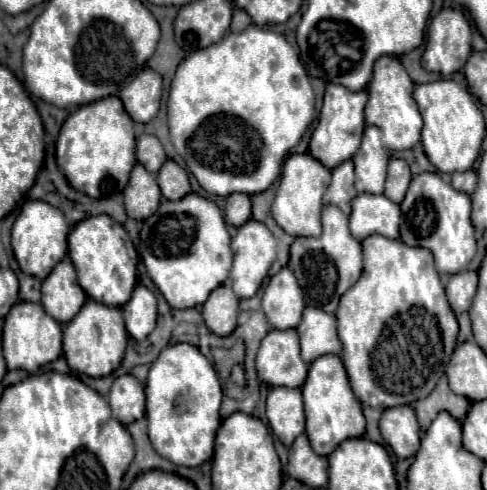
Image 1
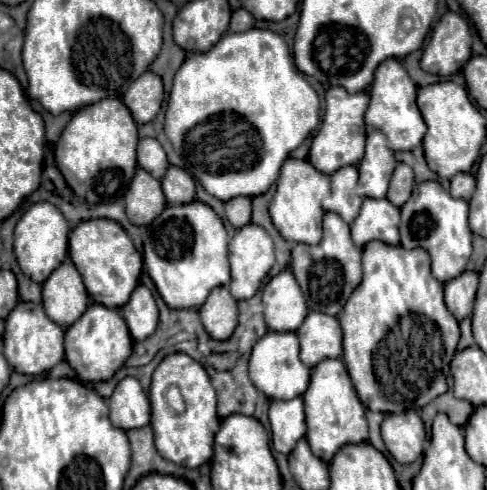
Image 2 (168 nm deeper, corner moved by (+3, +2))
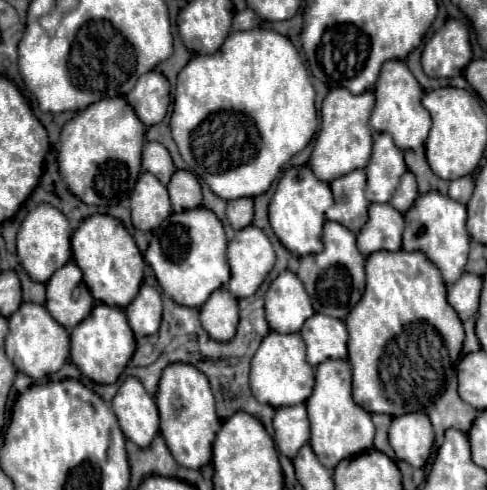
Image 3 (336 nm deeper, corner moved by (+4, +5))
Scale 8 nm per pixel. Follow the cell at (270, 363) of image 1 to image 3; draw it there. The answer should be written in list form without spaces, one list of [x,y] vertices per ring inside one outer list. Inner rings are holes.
[[[269,331],[269,335],[261,341],[253,361],[251,361],[251,391],[261,403],[269,403],[273,407],[283,405],[299,405],[305,403],[313,391],[315,367],[307,365],[303,339],[299,333],[283,335],[277,331]]]

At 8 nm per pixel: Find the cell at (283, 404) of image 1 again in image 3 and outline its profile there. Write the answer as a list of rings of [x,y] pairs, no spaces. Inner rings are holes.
[[[291,405],[291,407],[279,407],[275,409],[273,417],[275,427],[275,445],[277,449],[293,459],[301,445],[309,441],[309,419],[305,405]]]

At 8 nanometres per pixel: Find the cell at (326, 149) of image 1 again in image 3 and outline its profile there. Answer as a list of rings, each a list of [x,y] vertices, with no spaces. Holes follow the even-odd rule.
[[[337,87],[331,89],[321,107],[321,131],[317,133],[315,147],[309,159],[309,167],[321,179],[331,183],[335,177],[349,173],[351,169],[363,169],[371,155],[371,129],[369,115],[373,109],[375,97],[371,91],[353,95],[349,89]]]

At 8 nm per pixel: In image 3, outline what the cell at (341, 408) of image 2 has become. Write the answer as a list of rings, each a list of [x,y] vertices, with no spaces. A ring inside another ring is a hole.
[[[323,361],[323,365],[315,369],[315,387],[305,405],[311,423],[309,443],[325,467],[333,469],[341,459],[373,447],[375,427],[371,415],[351,397],[351,367],[347,361]]]

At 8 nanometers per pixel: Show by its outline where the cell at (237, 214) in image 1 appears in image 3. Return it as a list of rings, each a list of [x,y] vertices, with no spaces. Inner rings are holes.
[[[253,199],[227,201],[227,219],[235,231],[251,225],[253,221]]]

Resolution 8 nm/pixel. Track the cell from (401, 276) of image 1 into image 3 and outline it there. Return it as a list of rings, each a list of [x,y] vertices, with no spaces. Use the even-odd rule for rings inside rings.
[[[375,251],[365,263],[367,287],[359,305],[351,309],[345,319],[349,331],[349,365],[353,371],[353,399],[369,413],[403,415],[413,411],[425,411],[425,407],[441,397],[445,391],[447,375],[455,371],[461,357],[461,345],[465,339],[463,325],[457,313],[447,305],[445,283],[441,273],[429,259],[415,251]]]

